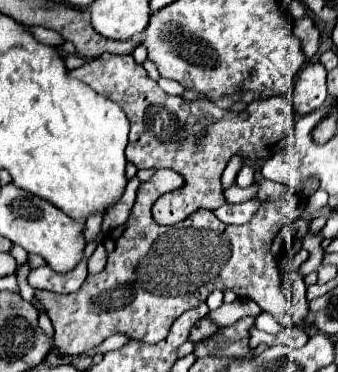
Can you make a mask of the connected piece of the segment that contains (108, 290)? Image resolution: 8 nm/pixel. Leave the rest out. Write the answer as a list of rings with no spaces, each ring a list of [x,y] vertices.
[[[157,170],[153,178],[143,182],[137,190],[137,202],[131,210],[129,220],[125,222],[125,232],[117,240],[105,240],[107,248],[107,266],[103,272],[95,276],[87,276],[83,286],[73,294],[55,294],[39,290],[39,302],[45,308],[45,314],[51,318],[55,328],[55,350],[59,354],[81,354],[89,348],[99,346],[105,338],[113,334],[125,334],[133,340],[143,342],[159,342],[167,336],[173,320],[181,316],[185,310],[199,306],[207,300],[213,290],[233,290],[239,298],[255,300],[263,312],[271,314],[281,326],[289,326],[289,298],[281,292],[281,278],[277,272],[277,258],[287,250],[285,240],[295,240],[289,220],[281,214],[281,206],[293,204],[299,200],[305,202],[317,188],[289,188],[289,192],[281,200],[261,202],[259,210],[247,224],[227,226],[217,220],[211,210],[193,212],[187,220],[175,226],[159,226],[151,218],[151,208],[159,198],[159,192],[169,192],[169,170]]]

